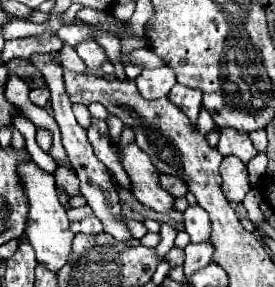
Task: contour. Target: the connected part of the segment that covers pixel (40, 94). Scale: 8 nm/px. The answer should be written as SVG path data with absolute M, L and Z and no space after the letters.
M33 88L31 92L29 92L29 98L31 98L31 102L33 104L37 104L37 106L45 106L47 104L47 100L49 100L49 88Z

